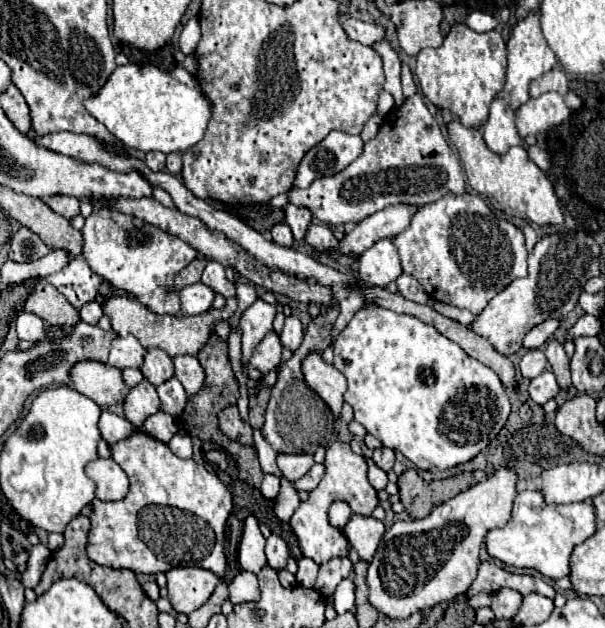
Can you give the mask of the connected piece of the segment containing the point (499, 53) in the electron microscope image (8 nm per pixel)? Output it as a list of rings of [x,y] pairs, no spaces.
[[[455,24],[451,32],[445,36],[445,42],[439,48],[425,48],[417,56],[415,76],[419,78],[423,94],[437,106],[437,108],[449,108],[453,116],[457,116],[465,126],[479,128],[485,124],[489,114],[489,104],[493,102],[493,96],[501,90],[501,84],[505,82],[505,40],[497,30],[491,32],[475,32],[467,28],[465,24]]]

